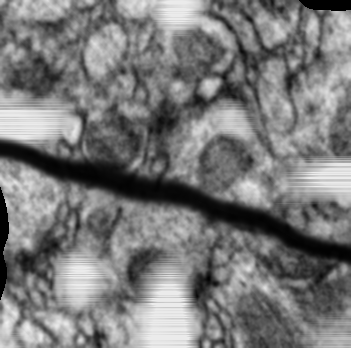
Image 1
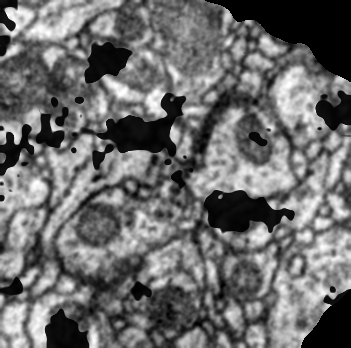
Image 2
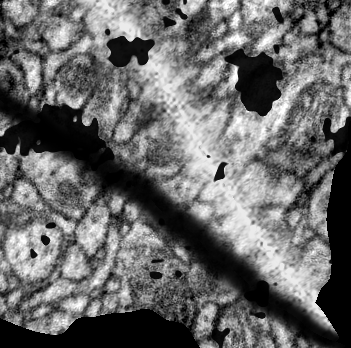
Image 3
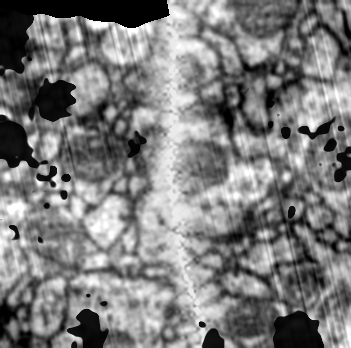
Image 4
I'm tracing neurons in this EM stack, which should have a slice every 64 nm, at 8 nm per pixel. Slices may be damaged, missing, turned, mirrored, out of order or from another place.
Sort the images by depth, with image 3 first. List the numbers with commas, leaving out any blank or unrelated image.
3, 2, 1, 4

